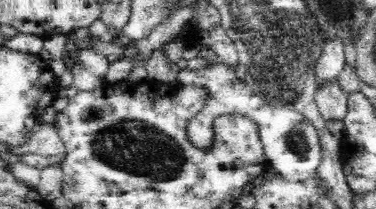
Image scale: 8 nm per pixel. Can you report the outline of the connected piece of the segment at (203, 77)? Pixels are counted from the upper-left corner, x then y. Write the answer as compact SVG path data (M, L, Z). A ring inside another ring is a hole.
M219 61L212 68L196 70L185 68L177 72L178 80L201 84L210 93L204 107L188 120L186 125L188 140L200 150L208 150L214 141L214 118L223 114L231 115L232 112L245 114L257 124L267 165L274 168L282 177L292 180L302 180L316 174L324 156L321 152L321 138L309 118L303 113L298 113L298 110L270 105L262 96L256 95L246 81L236 78L234 71L234 68Z

